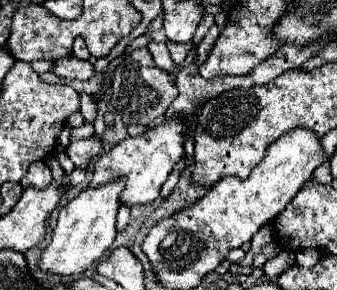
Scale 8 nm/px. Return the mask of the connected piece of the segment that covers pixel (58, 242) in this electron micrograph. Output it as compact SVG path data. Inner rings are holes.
M114 178L110 184L96 188L86 186L74 200L60 208L58 224L52 232L52 242L46 246L40 268L56 274L76 274L84 272L92 262L104 256L116 236L116 214L120 208L120 194L124 190L124 180Z

